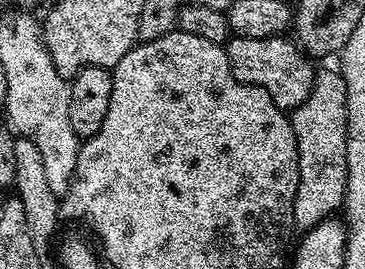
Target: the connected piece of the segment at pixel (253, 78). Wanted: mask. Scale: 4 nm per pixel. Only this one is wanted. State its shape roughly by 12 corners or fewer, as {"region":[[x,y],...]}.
{"region":[[233,36],[231,76],[292,112],[314,63],[289,36]]}

